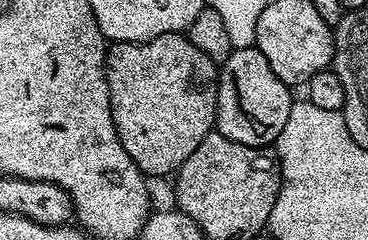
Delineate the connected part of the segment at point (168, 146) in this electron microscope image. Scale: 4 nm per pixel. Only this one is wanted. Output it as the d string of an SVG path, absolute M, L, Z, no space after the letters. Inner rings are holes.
M181 33L160 35L154 39L149 39L145 43L113 43L106 50L105 80L109 86L109 104L111 105L111 113L115 121L115 129L119 133L119 141L123 141L123 149L127 149L131 161L135 161L135 165L141 170L142 175L146 177L152 177L152 175L172 176L181 168L183 161L187 161L187 157L191 157L191 153L195 153L199 141L203 141L203 137L207 137L210 131L214 130L217 121L218 74L218 64L212 63L207 57L207 53L199 53L199 49L195 49L195 45L191 45L191 41Z

